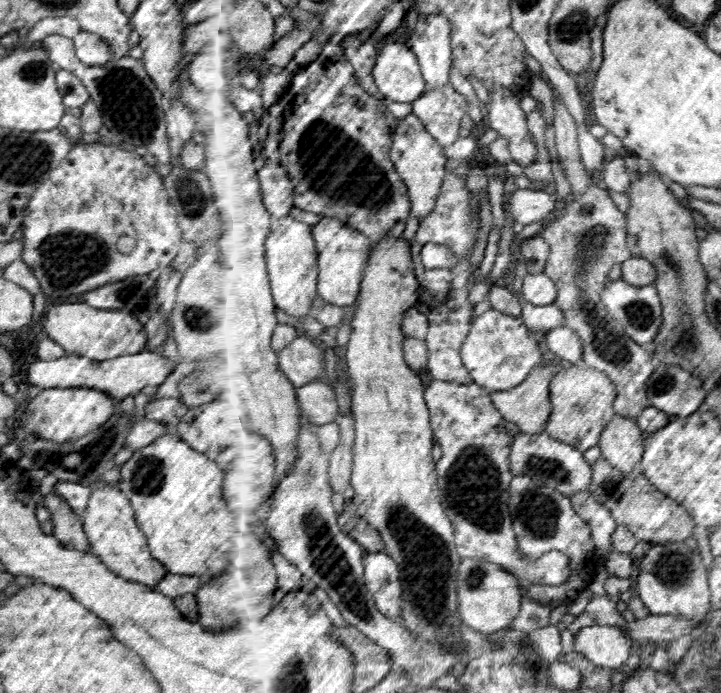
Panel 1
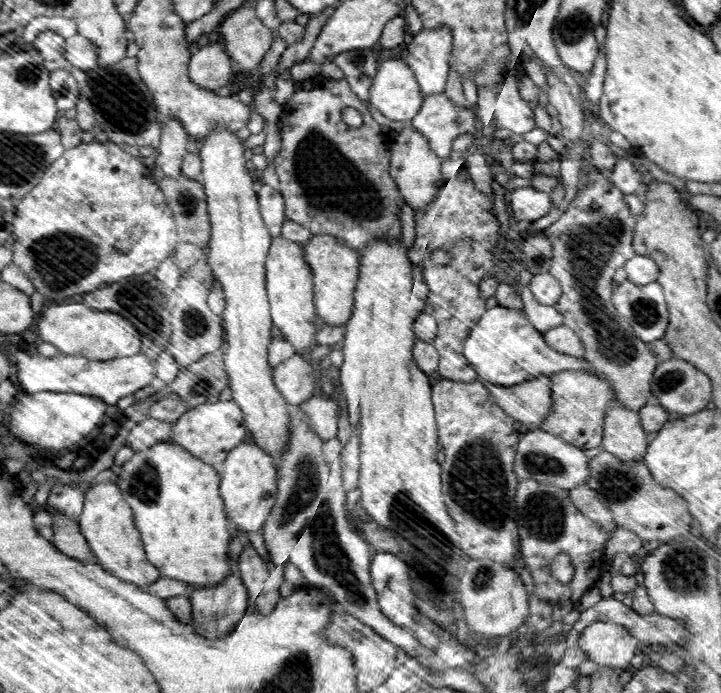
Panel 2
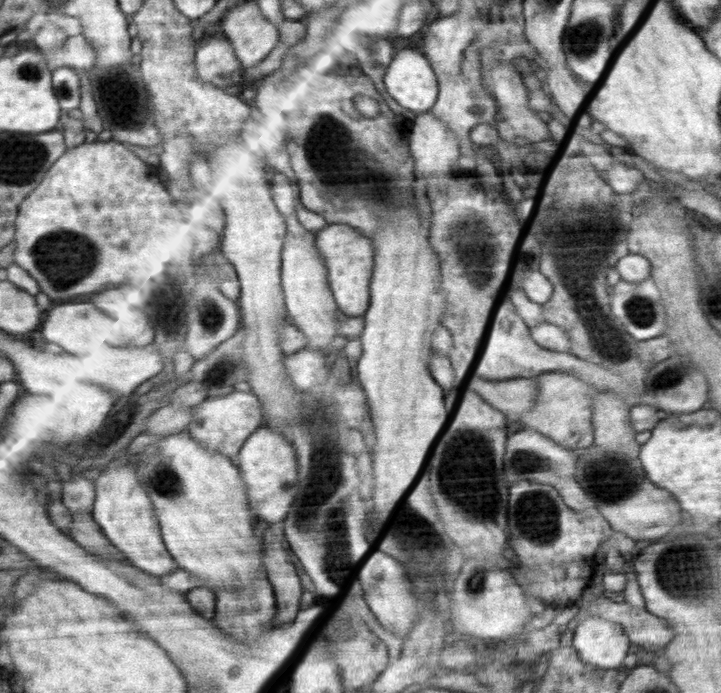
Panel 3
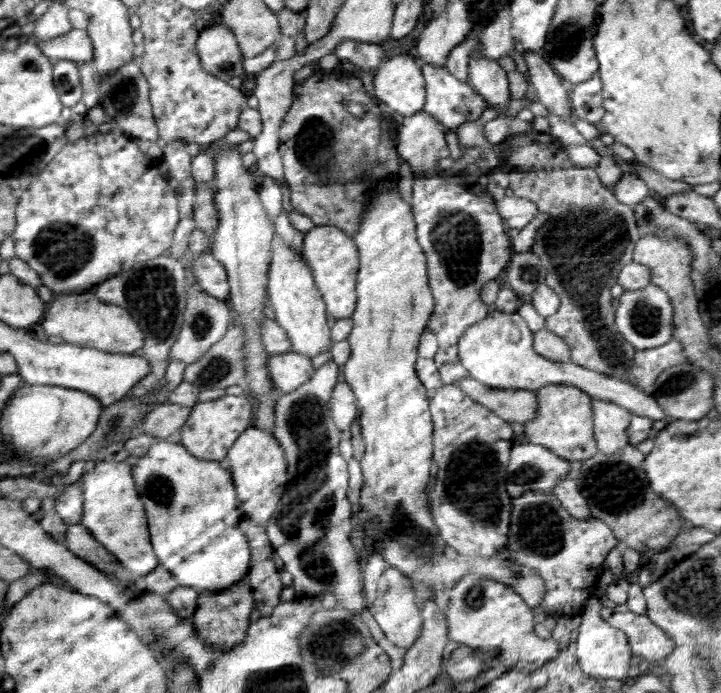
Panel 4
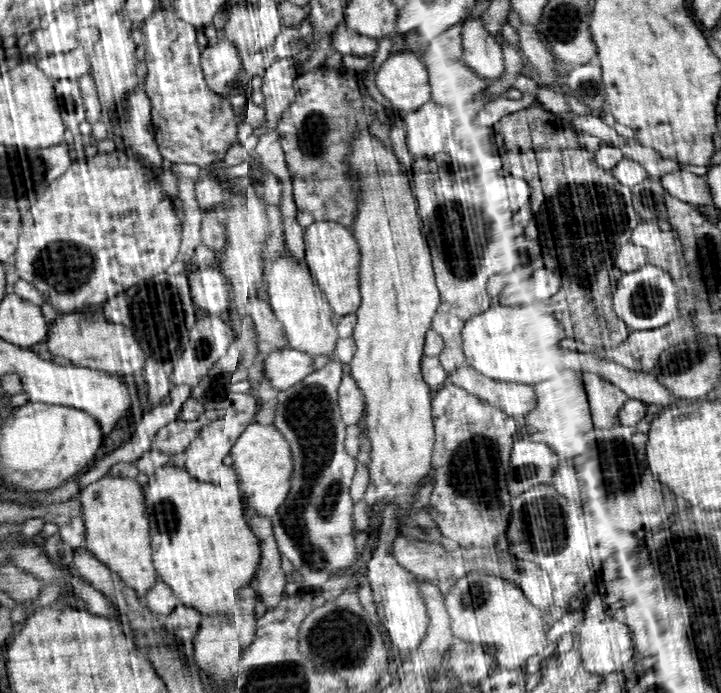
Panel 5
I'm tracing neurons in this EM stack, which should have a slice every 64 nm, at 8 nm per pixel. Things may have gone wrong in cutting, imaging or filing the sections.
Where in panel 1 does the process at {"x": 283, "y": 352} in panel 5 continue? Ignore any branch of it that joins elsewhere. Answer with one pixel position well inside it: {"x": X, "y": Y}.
{"x": 301, "y": 361}

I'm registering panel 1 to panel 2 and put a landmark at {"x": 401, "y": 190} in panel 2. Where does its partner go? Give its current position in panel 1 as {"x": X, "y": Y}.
{"x": 404, "y": 173}

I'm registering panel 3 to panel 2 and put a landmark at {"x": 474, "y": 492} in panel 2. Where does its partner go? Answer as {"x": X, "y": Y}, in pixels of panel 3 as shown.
{"x": 466, "y": 490}

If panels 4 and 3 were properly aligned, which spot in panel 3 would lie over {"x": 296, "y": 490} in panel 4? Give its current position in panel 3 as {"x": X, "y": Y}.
{"x": 311, "y": 490}

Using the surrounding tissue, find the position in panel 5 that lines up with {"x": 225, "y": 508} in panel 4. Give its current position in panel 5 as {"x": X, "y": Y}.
{"x": 228, "y": 503}

